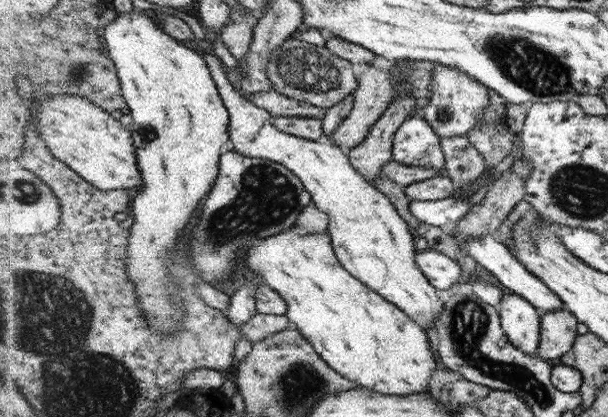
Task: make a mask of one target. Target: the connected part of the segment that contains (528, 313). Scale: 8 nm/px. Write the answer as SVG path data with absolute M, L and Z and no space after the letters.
M517 293L503 294L498 310L505 335L515 348L537 355L540 349L539 315L535 305Z

